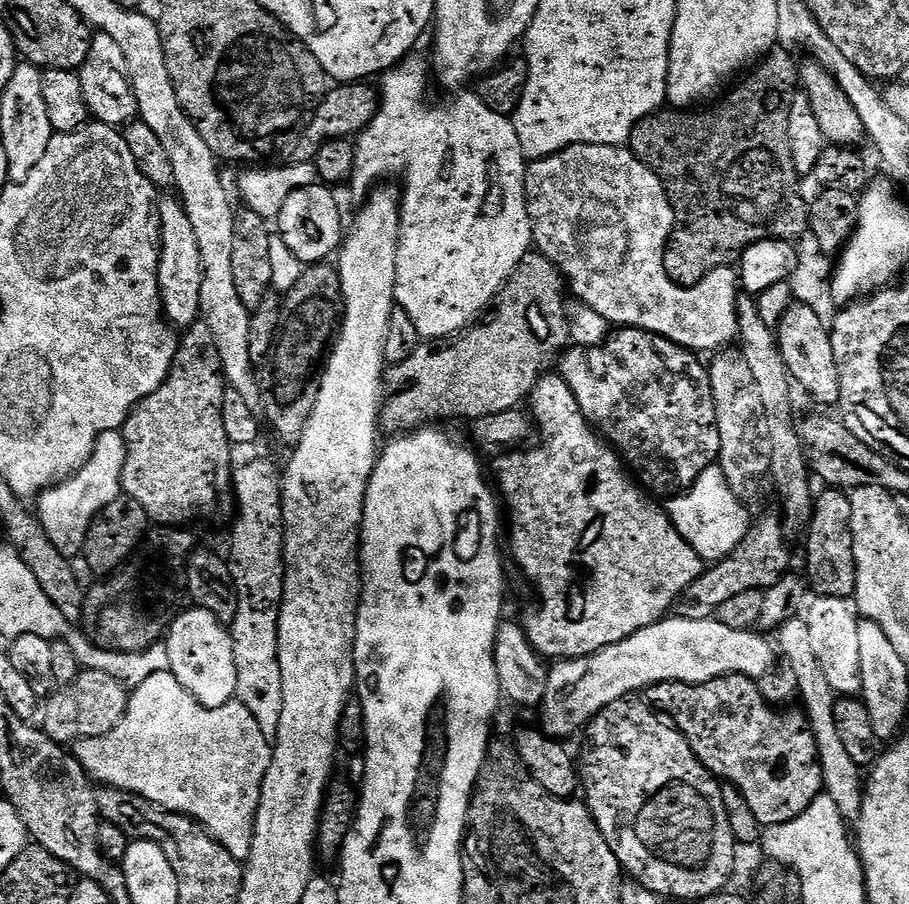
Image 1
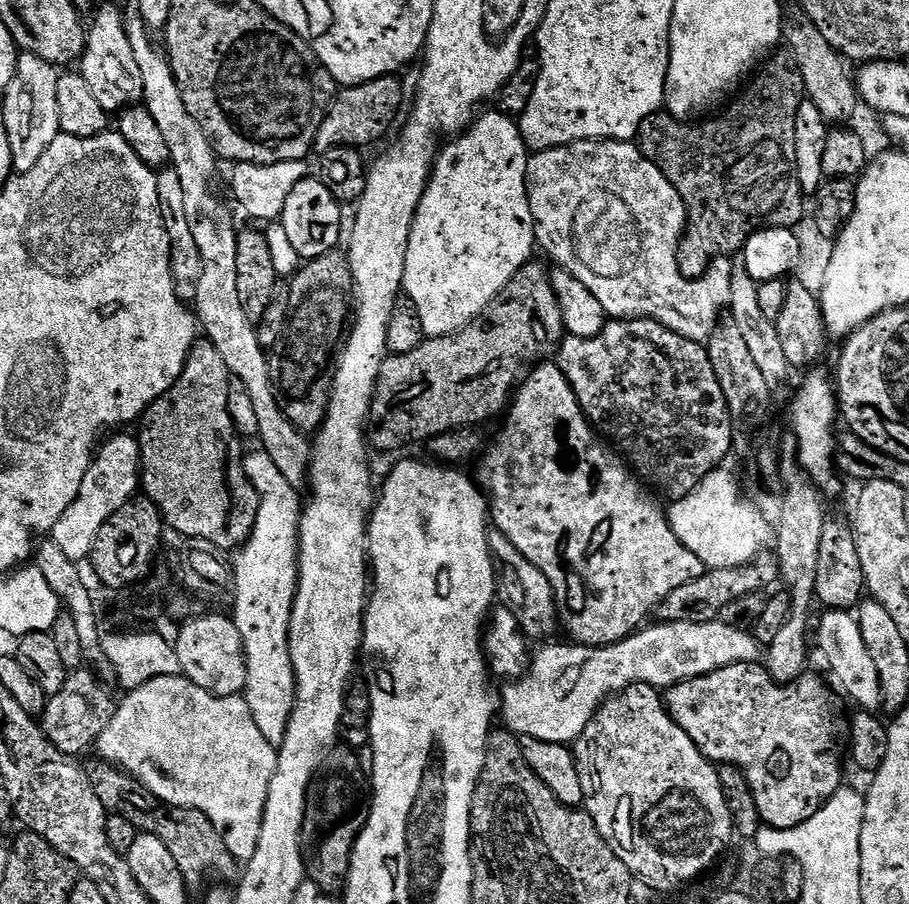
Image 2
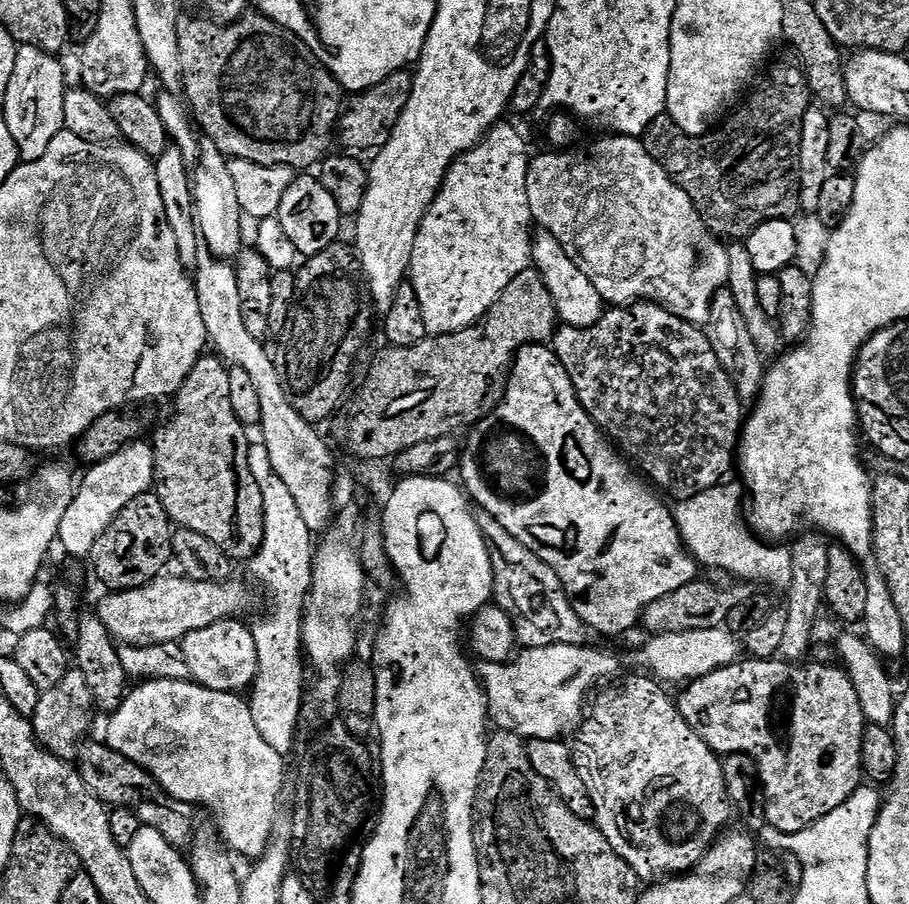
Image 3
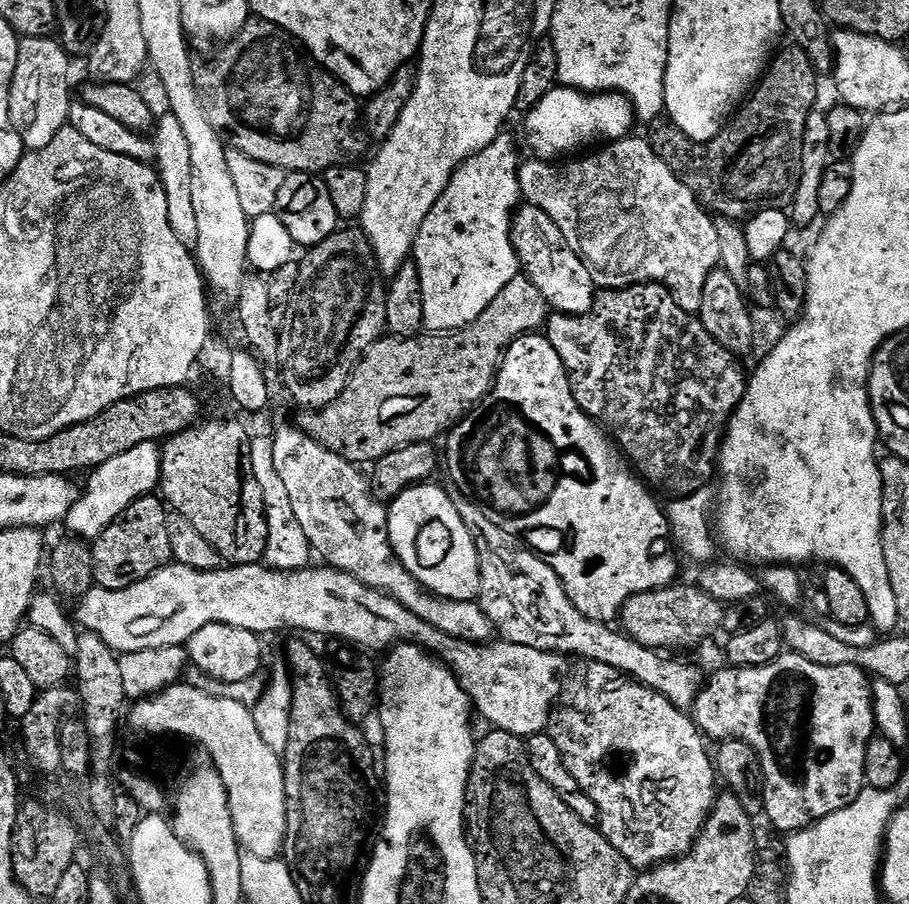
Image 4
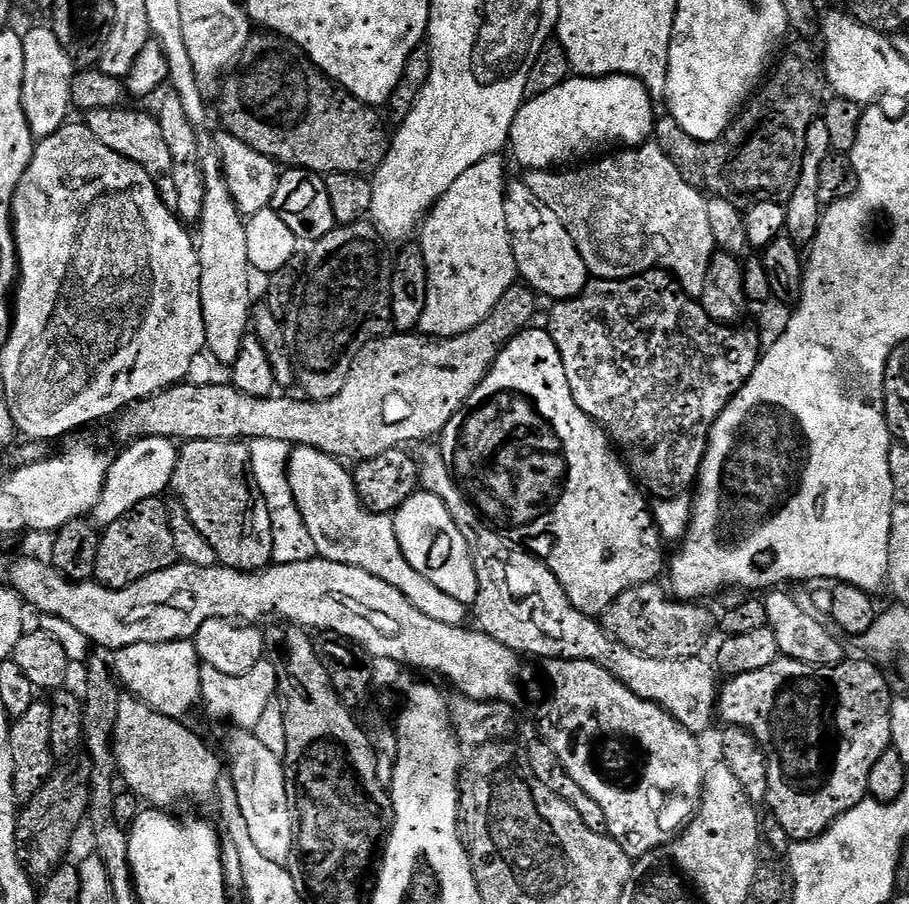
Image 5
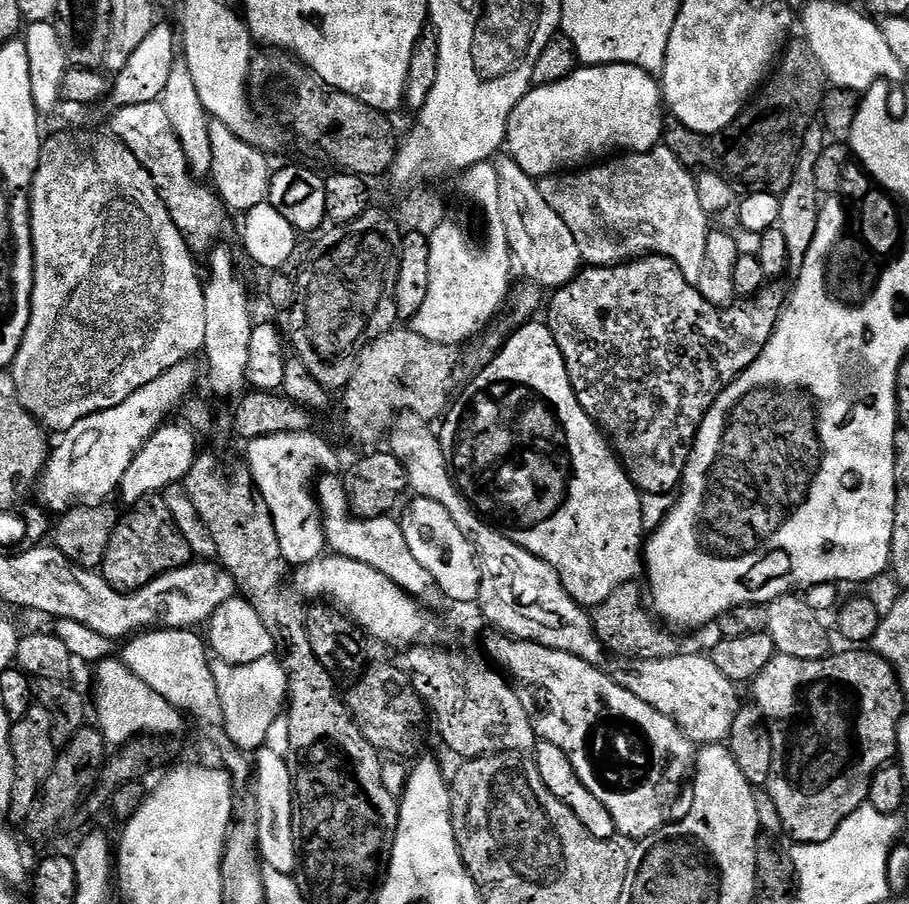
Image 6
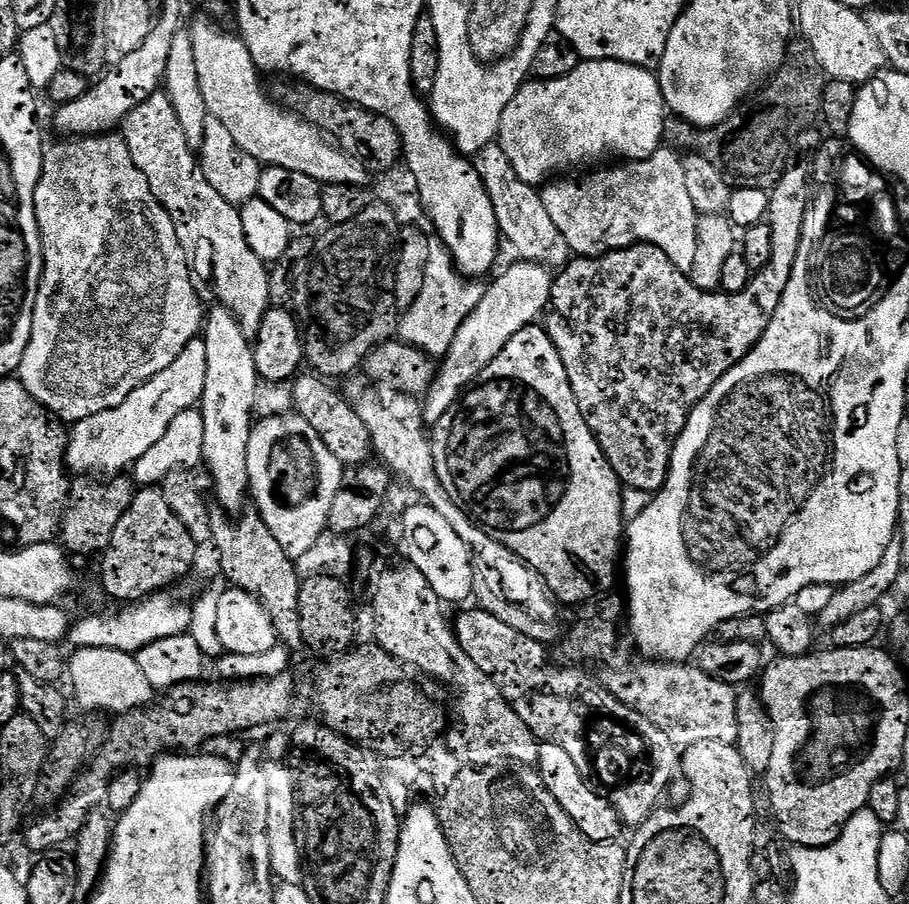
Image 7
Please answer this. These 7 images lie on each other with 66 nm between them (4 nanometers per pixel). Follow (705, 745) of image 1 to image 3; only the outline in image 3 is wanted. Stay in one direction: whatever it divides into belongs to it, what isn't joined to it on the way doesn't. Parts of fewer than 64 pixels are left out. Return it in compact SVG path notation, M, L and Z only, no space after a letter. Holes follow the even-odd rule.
M744 658L734 664L728 664L724 668L714 670L706 674L700 680L691 681L688 688L681 696L678 696L678 707L682 718L706 742L706 746L717 754L727 754L730 752L741 752L751 758L756 764L756 774L759 787L764 792L764 816L767 827L777 828L779 832L797 832L813 824L819 816L824 816L830 810L839 808L844 801L848 800L857 788L861 787L862 765L861 765L861 737L865 731L866 721L864 718L864 708L860 704L858 694L854 686L848 681L847 675L839 667L827 668L824 664L800 664L804 662L784 662L782 664L778 658L771 660L758 660L755 658Z

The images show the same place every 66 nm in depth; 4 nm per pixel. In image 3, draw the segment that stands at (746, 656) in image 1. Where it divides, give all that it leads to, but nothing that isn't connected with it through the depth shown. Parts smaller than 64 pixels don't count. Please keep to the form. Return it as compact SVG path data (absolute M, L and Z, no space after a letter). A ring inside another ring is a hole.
M721 626L719 628L711 628L710 630L690 630L689 632L661 632L659 634L653 635L651 639L649 639L652 641L650 641L649 644L646 645L644 648L644 660L646 663L648 663L648 668L649 668L649 669L647 668L647 671L651 673L651 675L655 677L657 681L660 682L665 682L664 680L669 680L670 683L676 684L679 682L679 680L684 680L683 682L700 680L701 678L703 678L703 676L705 676L706 674L710 674L714 670L718 670L719 668L724 668L728 664L737 663L738 657L741 655L742 650L741 647L738 645L737 637L735 640L735 638L732 637L731 635L735 636L731 631L729 631L727 627L724 626ZM555 644L524 648L504 664L481 663L478 679L484 685L491 723L499 731L513 732L528 740L555 740L563 737L563 732L581 719L593 689L621 671L620 660L614 653L592 647Z

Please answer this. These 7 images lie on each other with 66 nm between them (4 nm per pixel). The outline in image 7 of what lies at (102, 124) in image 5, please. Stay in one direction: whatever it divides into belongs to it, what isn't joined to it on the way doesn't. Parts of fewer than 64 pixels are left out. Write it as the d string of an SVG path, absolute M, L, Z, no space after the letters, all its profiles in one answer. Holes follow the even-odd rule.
M159 90L147 98L128 117L122 125L122 135L130 150L130 158L134 158L134 166L146 174L146 182L150 182L150 190L154 190L154 198L170 214L174 222L174 230L178 234L178 242L182 242L182 250L186 254L186 262L190 270L190 282L201 298L207 292L216 291L219 307L230 310L230 314L242 326L242 334L255 338L260 333L262 320L266 318L270 307L270 282L268 281L269 265L254 250L250 250L250 242L246 242L246 230L242 230L240 208L226 202L214 186L206 178L200 168L197 153L186 142L186 130L182 130L182 122L178 122L178 114L174 112L174 102L170 102L167 92Z

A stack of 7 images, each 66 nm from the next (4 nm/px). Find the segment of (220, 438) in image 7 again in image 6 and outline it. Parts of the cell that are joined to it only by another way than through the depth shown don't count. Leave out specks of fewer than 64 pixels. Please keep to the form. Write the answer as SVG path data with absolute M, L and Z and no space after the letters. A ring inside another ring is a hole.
M220 247L211 249L212 277L209 280L207 277L204 284L206 342L202 349L202 356L208 359L208 376L212 379L213 390L220 396L235 397L243 393L246 388L250 334L254 327L254 319L252 320L252 314L248 310L248 296L244 290L244 284L236 277L232 256L226 249Z

